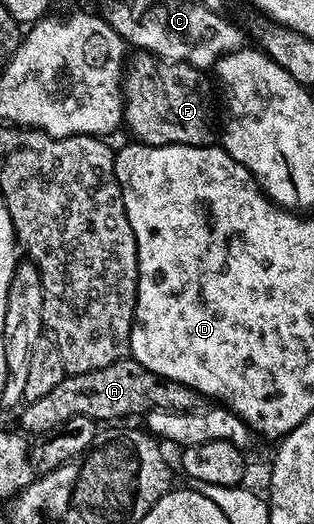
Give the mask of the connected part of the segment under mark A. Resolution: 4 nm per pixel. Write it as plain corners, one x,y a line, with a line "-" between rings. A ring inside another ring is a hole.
125,358
114,362
110,366
92,368
86,374
65,375
64,380
58,382
58,386
54,386
54,390
50,390
50,394
46,394
46,398
38,398
38,402
27,405
23,412
25,411
25,426
32,431
32,434
39,434
49,432
62,422
66,422
66,418
74,418
75,416
89,416
91,420
97,422
103,422
103,420
108,420
104,422
116,422
119,421
116,420
119,416
128,416
131,412
146,413
152,411
153,408
170,408
175,412
189,412
201,407
201,404
200,393
195,392
190,386
167,380
161,376
155,376
153,372
146,371
136,360

